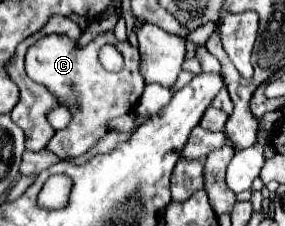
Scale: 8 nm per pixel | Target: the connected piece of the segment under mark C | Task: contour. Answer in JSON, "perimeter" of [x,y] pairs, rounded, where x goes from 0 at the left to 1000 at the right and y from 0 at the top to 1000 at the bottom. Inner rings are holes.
{"perimeter":[[[396,137],[340,155],[319,190],[291,208],[277,199],[270,173],[235,173],[235,155],[207,155],[207,173],[172,173],[172,155],[158,155],[130,190],[116,190],[95,226],[88,252],[95,332],[116,358],[158,376],[207,438],[207,456],[249,491],[249,544],[228,571],[193,580],[179,633],[165,633],[158,650],[165,668],[207,686],[214,704],[291,695],[305,668],[319,668],[382,588],[382,535],[460,500],[502,412],[509,367],[488,323],[481,208],[467,208],[453,181],[425,181],[439,296],[425,323],[382,323],[340,261],[340,235],[368,190],[418,199]]]}

